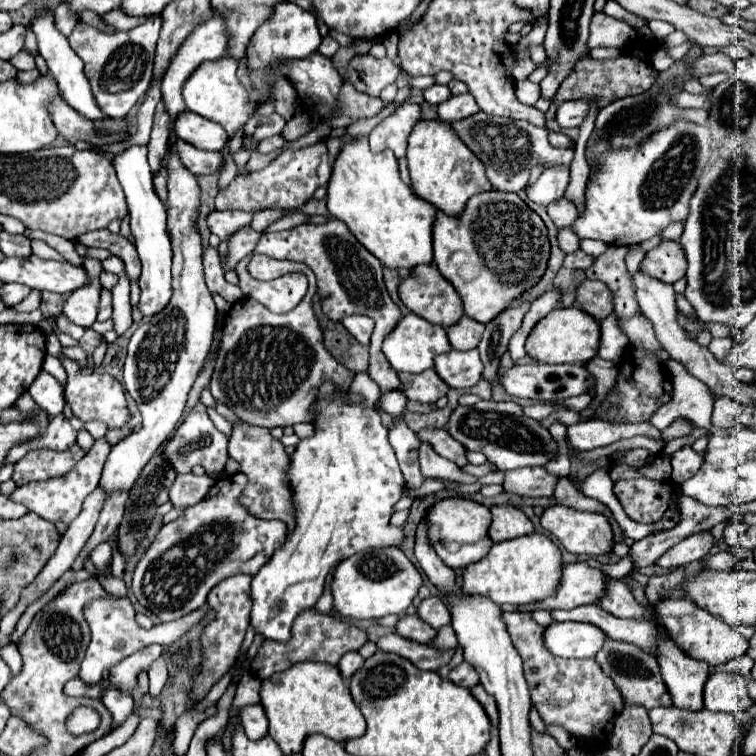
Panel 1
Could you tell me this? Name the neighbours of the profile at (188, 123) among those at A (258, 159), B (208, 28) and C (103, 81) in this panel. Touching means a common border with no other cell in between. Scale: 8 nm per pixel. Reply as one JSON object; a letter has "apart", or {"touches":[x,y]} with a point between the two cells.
{"A":"apart","B":{"touches":[179,113]},"C":"apart"}

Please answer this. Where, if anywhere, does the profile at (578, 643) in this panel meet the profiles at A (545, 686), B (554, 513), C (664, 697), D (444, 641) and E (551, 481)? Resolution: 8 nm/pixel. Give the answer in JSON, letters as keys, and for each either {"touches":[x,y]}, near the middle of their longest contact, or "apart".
{"A":{"touches":[560,656]},"B":"apart","C":{"touches":[602,648]},"D":"apart","E":"apart"}

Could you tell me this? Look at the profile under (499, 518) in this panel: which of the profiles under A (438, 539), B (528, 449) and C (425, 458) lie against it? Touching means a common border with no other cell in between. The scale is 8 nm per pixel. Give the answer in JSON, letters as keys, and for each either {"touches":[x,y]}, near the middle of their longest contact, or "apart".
{"A":{"touches":[488,526]},"B":"apart","C":"apart"}

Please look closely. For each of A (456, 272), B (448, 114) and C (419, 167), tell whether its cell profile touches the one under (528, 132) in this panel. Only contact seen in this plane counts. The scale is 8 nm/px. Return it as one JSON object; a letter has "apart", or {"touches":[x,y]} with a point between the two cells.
{"A":{"touches":[503,191]},"B":{"touches":[465,117]},"C":{"touches":[472,153]}}

